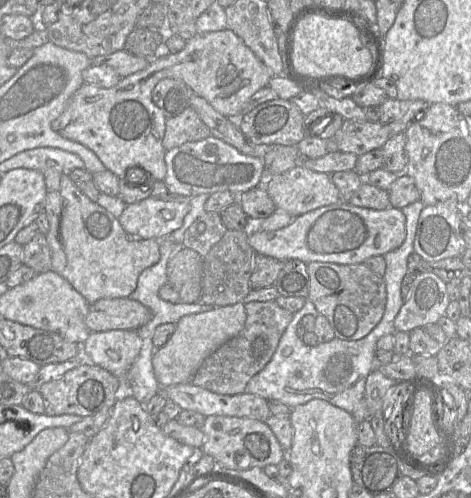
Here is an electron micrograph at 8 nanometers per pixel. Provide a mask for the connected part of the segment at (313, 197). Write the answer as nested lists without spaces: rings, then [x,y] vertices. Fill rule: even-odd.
[[[301,165],[266,177],[263,183],[277,210],[293,217],[339,202],[339,191],[329,174]]]

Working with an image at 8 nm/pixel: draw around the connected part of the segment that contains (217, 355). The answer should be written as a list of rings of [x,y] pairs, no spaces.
[[[276,301],[249,302],[245,304],[245,310],[244,328],[203,361],[192,384],[221,395],[241,394],[249,380],[271,360],[294,314],[280,307]]]

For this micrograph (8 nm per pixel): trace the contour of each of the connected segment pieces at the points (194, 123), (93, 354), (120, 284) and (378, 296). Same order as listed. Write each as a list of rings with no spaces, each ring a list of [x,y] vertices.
[[[188,107],[179,115],[166,120],[162,144],[167,151],[184,143],[203,140],[209,136],[211,136],[209,128],[200,119],[197,112]]]
[[[137,330],[91,332],[83,343],[83,351],[95,365],[119,377],[137,359],[142,344]]]
[[[68,172],[61,176],[59,194],[62,197],[62,216],[60,239],[67,263],[61,276],[79,292],[89,304],[106,298],[128,298],[137,286],[139,275],[148,267],[155,265],[160,259],[159,240],[138,239],[129,236],[120,225],[118,219],[109,211],[92,202],[72,182]]]
[[[311,262],[307,264],[307,270],[310,277],[307,299],[329,321],[336,338],[345,341],[360,340],[381,321],[387,301],[385,281],[364,263],[342,265]]]

